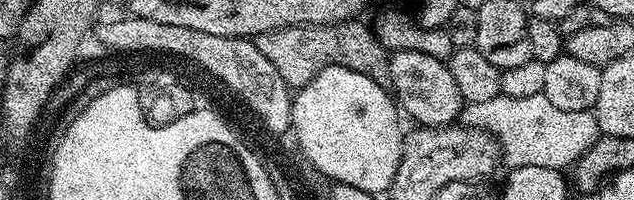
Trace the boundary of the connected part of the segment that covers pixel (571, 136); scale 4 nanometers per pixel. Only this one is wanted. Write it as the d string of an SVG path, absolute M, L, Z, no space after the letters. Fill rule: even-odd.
M543 93L528 95L523 99L512 99L510 96L499 94L496 99L488 99L487 102L463 104L461 124L467 129L482 129L490 133L498 141L499 152L503 164L507 168L516 167L552 167L553 169L565 170L582 157L584 151L590 150L602 136L599 121L593 110L565 111L555 107L549 102Z

